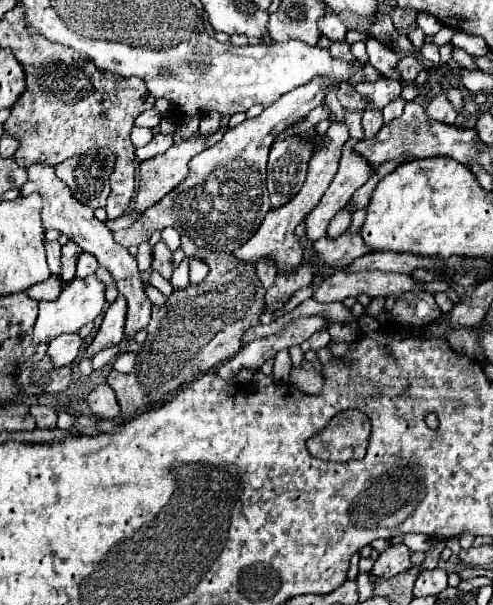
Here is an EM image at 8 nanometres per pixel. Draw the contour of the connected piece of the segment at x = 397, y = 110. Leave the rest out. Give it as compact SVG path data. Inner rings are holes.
M398 97L398 101L392 101L392 103L388 103L386 107L384 107L384 123L390 123L392 119L396 119L396 117L400 117L402 115L402 109L404 109L404 105L406 105L406 101L402 99L402 97Z

